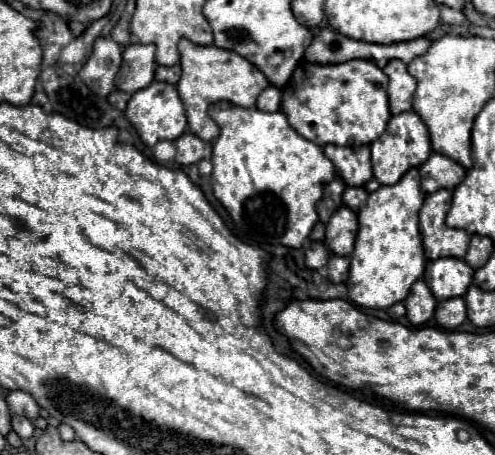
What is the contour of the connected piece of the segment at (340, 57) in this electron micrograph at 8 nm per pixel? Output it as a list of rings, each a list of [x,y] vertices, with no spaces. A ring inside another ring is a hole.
[[[321,29],[311,45],[305,49],[303,59],[309,63],[321,63],[321,65],[333,65],[333,63],[345,63],[351,59],[369,59],[375,61],[381,69],[391,61],[391,59],[401,59],[405,63],[409,63],[413,57],[425,53],[425,49],[431,45],[429,39],[417,39],[417,41],[403,41],[403,43],[393,43],[393,45],[377,45],[377,43],[367,43],[367,41],[357,41],[357,39],[349,39],[341,33],[337,33],[335,29]]]

